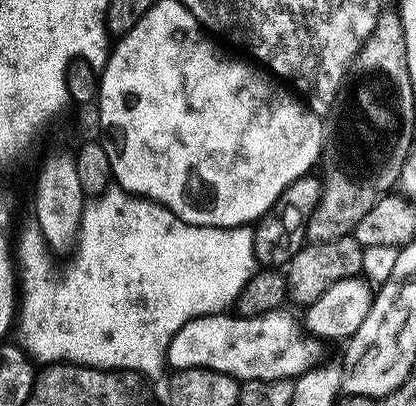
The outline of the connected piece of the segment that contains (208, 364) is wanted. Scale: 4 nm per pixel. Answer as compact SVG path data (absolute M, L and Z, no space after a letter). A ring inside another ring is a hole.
M286 311L270 312L264 316L212 314L196 316L169 342L166 367L208 368L245 380L286 380L308 372L316 363L316 341L299 336ZM231 315L231 316L227 316Z

